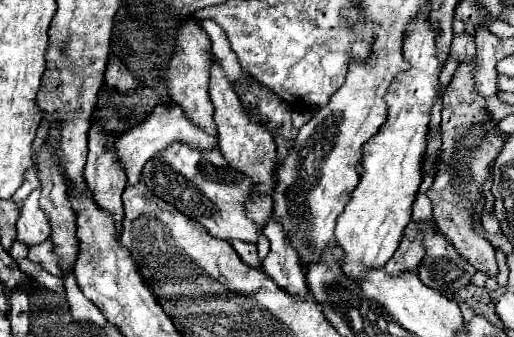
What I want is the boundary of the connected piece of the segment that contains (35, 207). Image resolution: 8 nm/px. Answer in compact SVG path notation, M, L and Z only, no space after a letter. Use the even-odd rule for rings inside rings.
M40 187L34 189L22 201L22 211L16 223L16 231L18 231L18 239L24 241L26 245L36 245L50 237L48 215L40 209L38 201L40 201Z

